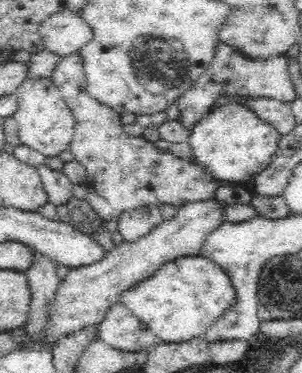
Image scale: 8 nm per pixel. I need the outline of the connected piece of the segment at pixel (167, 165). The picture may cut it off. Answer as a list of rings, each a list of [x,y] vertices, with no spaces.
[[[80,51],[60,58],[51,80],[60,89],[64,102],[71,109],[76,127],[69,150],[84,168],[87,202],[100,219],[118,221],[120,214],[144,206],[172,206],[178,209],[185,203],[214,199],[218,181],[206,167],[191,157],[175,157],[162,151],[142,135],[130,136],[122,128],[121,115],[92,98],[86,89],[84,59]]]

